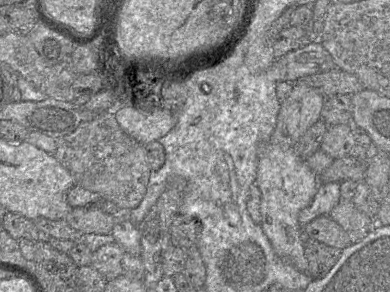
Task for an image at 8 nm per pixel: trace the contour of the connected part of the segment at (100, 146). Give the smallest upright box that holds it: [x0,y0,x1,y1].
[53,111,151,213]

